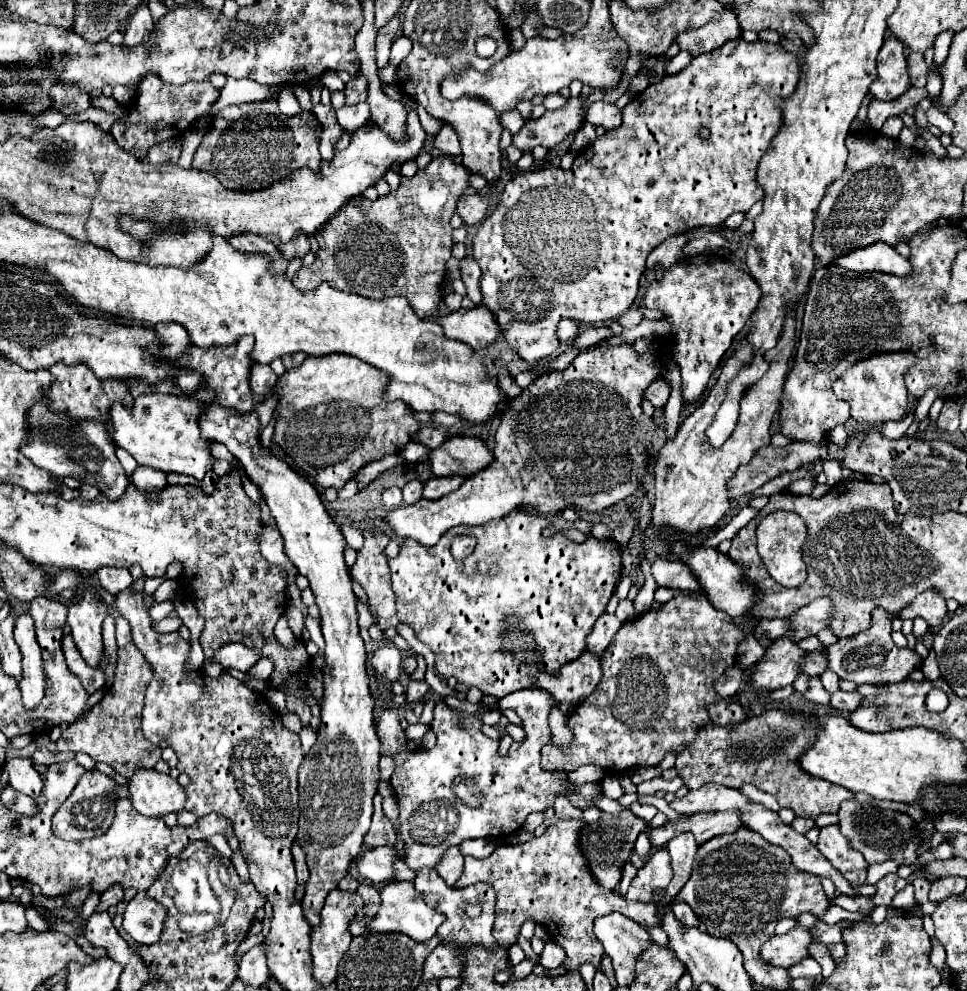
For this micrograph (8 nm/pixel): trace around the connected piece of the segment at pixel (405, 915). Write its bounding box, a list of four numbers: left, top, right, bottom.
[369,882,443,942]

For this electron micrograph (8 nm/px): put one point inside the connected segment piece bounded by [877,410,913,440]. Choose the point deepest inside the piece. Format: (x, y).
(892, 431)

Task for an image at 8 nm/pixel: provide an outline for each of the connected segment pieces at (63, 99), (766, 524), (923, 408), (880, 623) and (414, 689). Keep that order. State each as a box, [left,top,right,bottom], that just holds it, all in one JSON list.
[[49,86,91,118],[757,510,807,588],[914,389,938,422],[827,608,921,684],[407,680,429,702]]

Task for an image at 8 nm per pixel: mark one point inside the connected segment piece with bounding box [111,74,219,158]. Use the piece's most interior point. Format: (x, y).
(160, 111)

